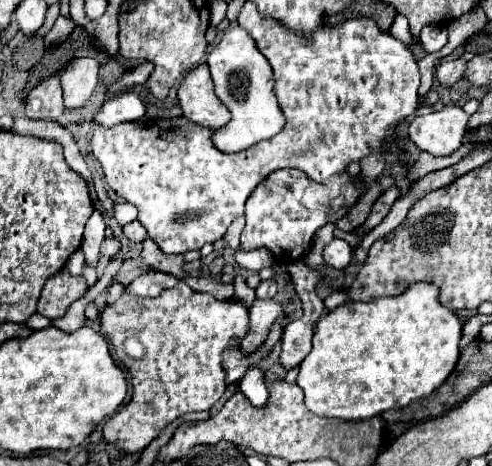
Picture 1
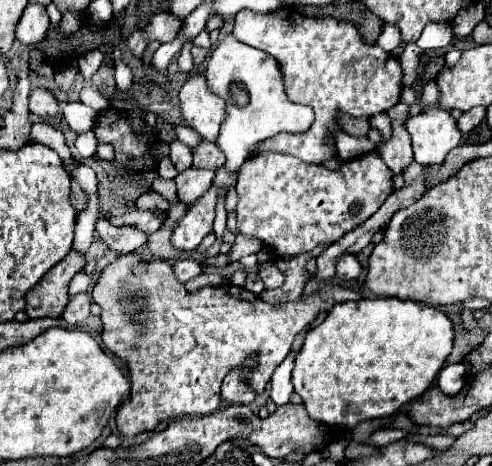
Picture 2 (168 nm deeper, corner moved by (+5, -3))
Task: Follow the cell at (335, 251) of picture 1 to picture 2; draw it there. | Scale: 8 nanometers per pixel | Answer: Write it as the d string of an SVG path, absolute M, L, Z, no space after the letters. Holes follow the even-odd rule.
M347 254L337 260L337 278L339 280L357 280L361 276L361 272L363 272L363 266L355 258L355 254Z

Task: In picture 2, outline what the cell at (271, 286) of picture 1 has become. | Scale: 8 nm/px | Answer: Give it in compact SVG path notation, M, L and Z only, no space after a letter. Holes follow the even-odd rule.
M275 264L261 266L259 268L259 276L261 276L265 288L277 288L277 286L281 286L285 282L285 274Z

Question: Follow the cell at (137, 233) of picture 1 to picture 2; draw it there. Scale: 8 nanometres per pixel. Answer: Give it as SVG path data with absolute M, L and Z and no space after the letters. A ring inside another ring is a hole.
M131 210L131 212L127 212L127 214L119 216L119 218L111 216L109 222L115 224L115 226L123 226L123 224L127 224L127 226L137 226L137 228L141 228L145 234L153 234L153 232L159 230L161 224L163 224L161 218L153 218L153 214L149 214L149 210Z

